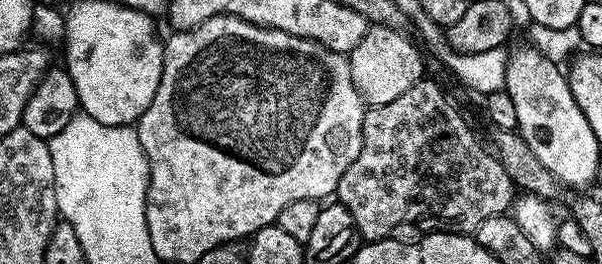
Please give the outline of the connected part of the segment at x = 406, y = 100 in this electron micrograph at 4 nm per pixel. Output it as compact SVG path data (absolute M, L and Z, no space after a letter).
M429 77L411 85L395 101L366 110L361 152L347 165L347 173L343 173L335 192L336 202L351 213L353 224L365 241L390 238L393 227L400 223L413 223L425 233L473 233L487 217L506 214L514 198L514 183L496 154L489 149L484 151L473 140L473 131L465 124L464 117L453 108L440 85L432 83Z

